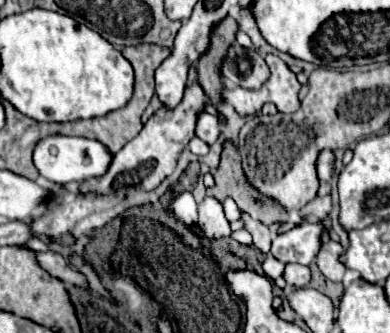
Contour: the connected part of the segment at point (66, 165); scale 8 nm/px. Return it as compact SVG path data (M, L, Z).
M50 135L42 139L34 149L34 165L40 171L42 177L46 177L52 183L66 185L66 183L82 183L86 179L102 177L106 175L108 167L112 163L110 149L96 141L86 137L64 137L64 135Z

